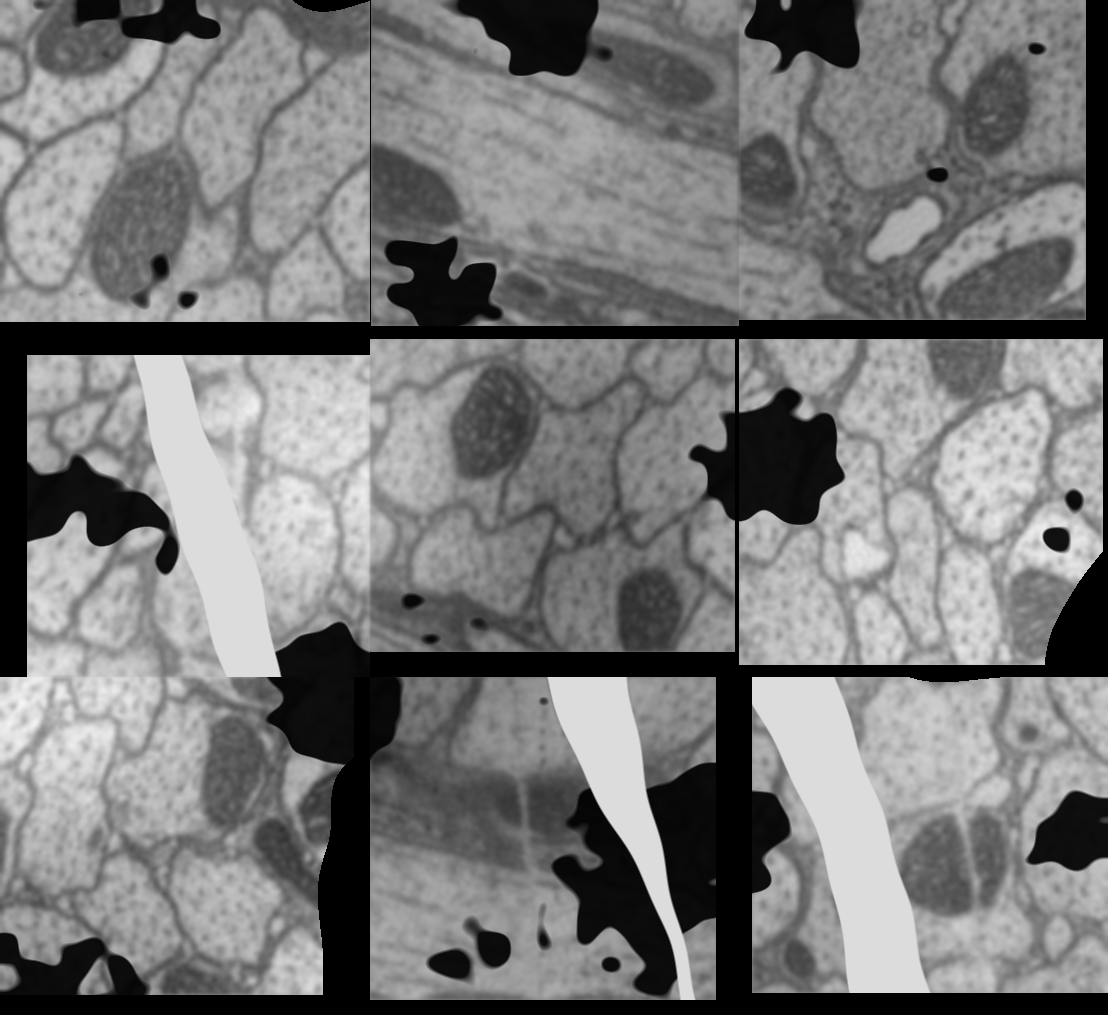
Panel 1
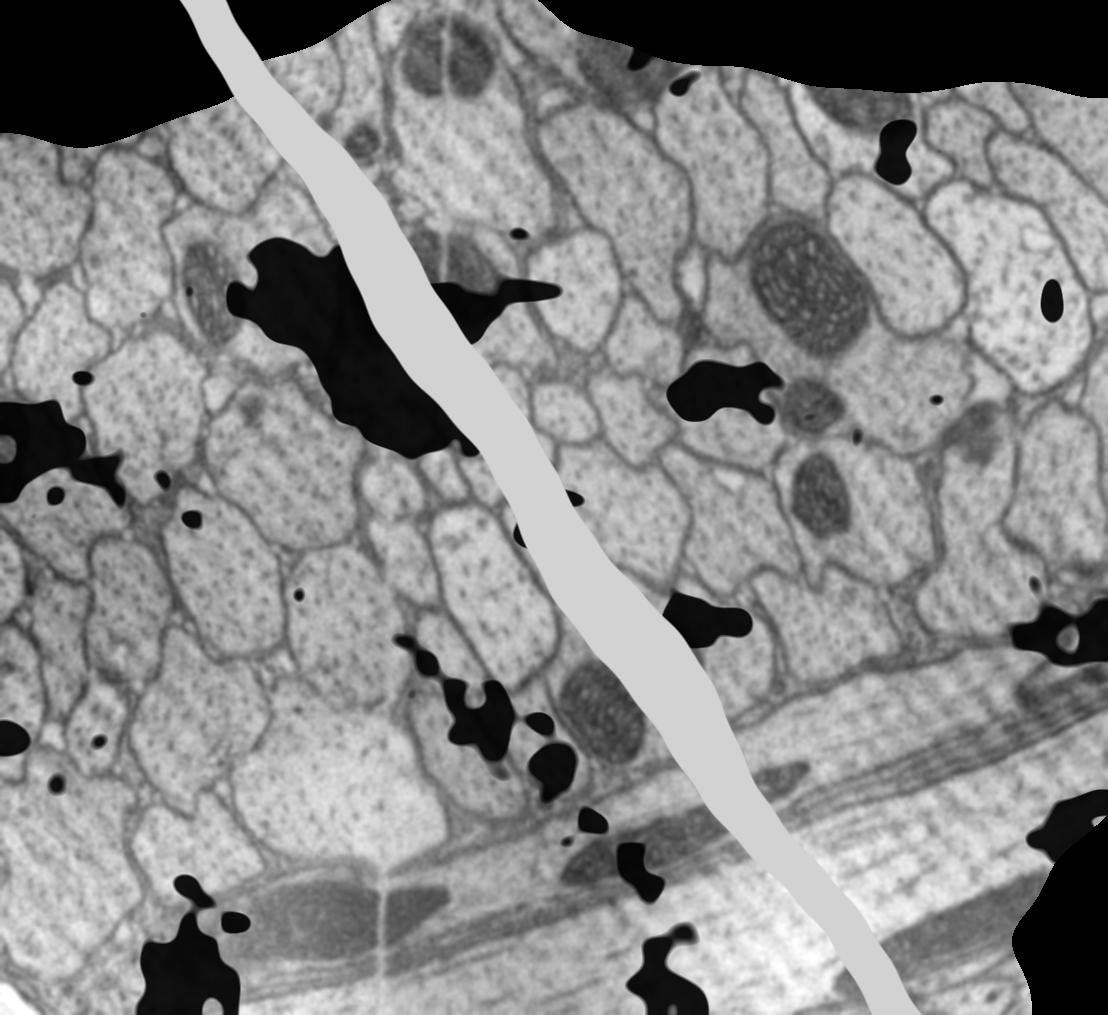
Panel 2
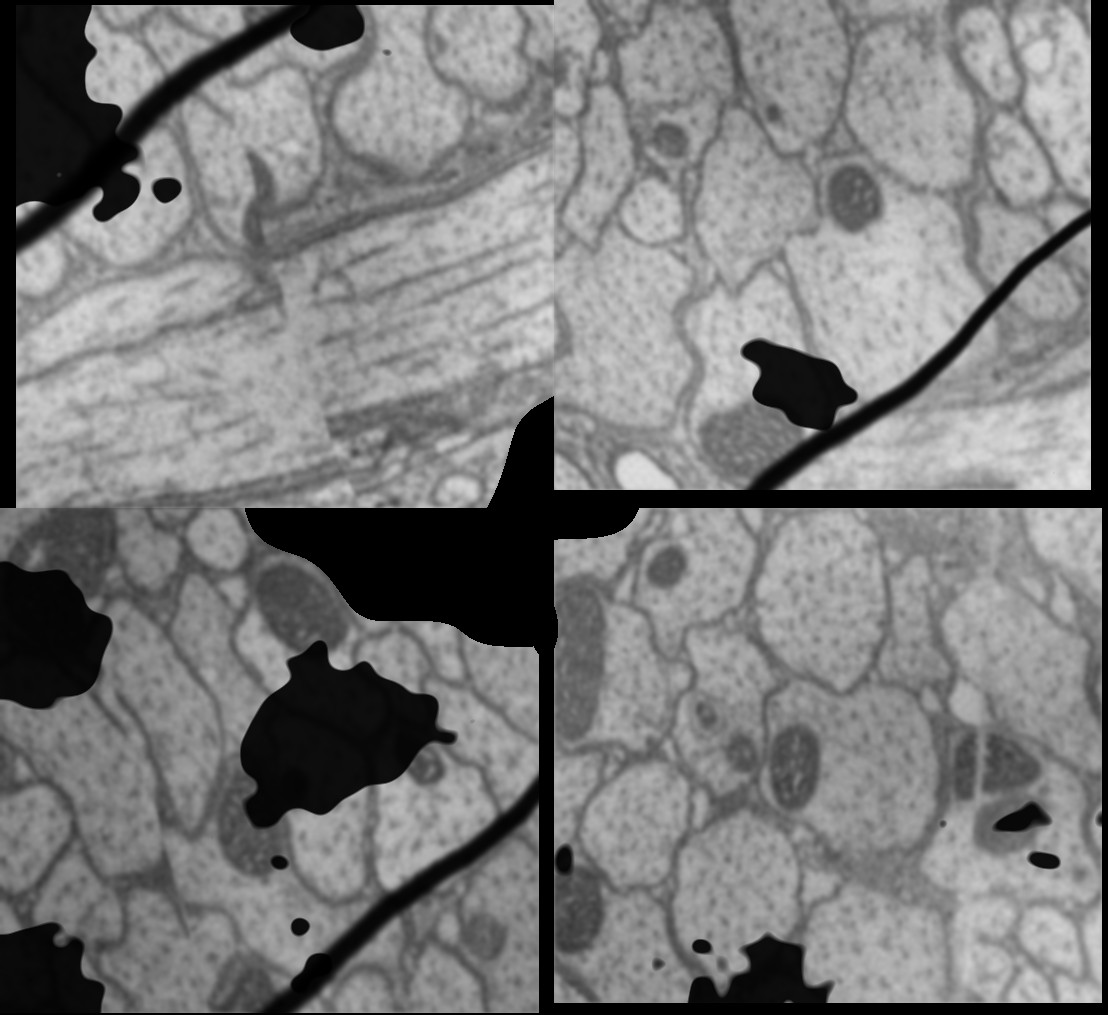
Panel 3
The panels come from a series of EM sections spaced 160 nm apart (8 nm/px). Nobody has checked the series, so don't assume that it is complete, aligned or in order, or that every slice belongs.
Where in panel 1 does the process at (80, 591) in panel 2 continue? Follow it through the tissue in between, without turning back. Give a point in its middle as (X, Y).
(913, 518)

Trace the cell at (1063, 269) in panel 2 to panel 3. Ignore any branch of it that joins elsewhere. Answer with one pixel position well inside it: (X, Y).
(440, 849)

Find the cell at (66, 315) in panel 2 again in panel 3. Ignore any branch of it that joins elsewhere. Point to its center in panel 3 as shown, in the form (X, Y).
(630, 831)

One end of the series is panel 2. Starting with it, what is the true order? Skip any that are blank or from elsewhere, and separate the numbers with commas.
2, 1, 3

